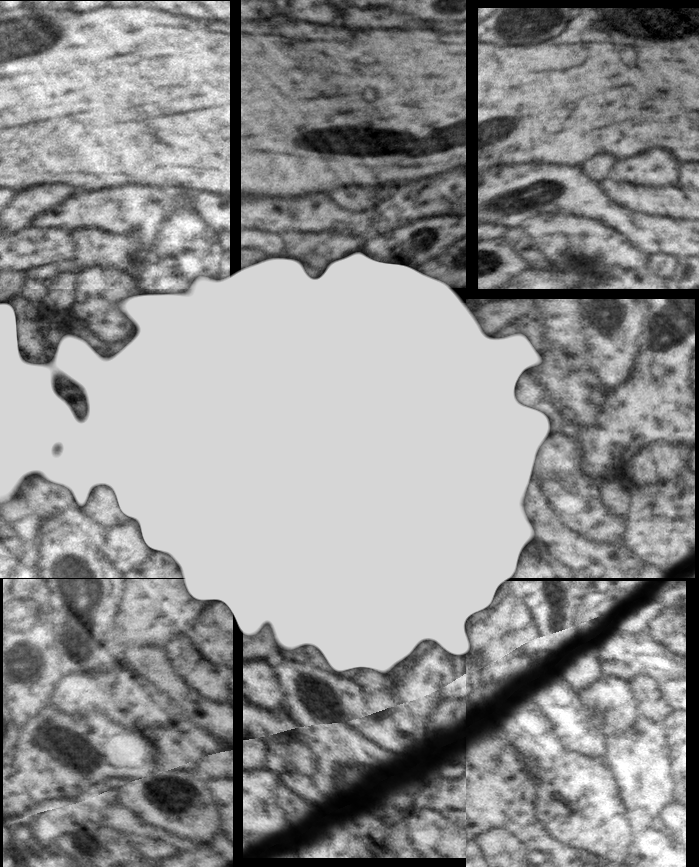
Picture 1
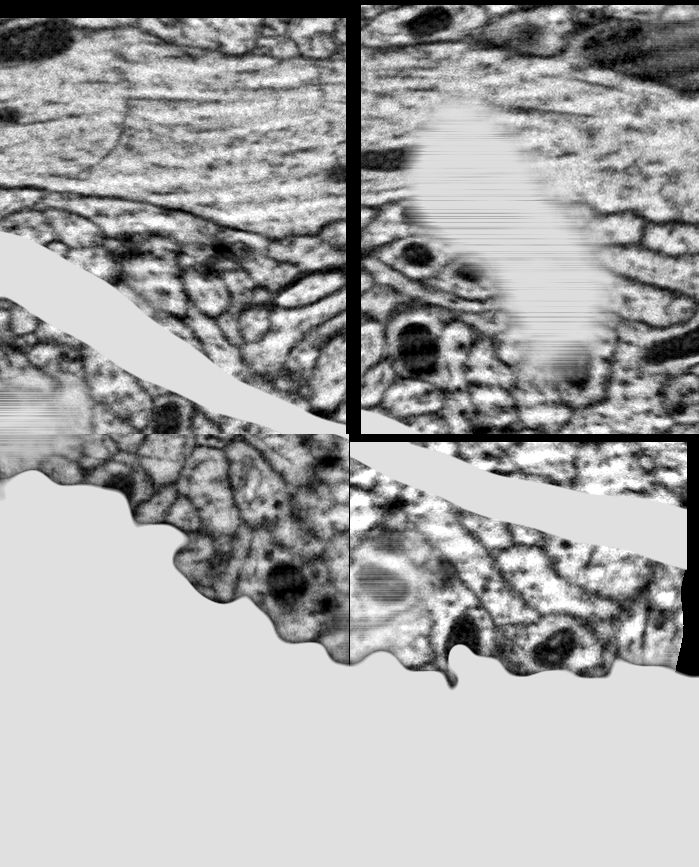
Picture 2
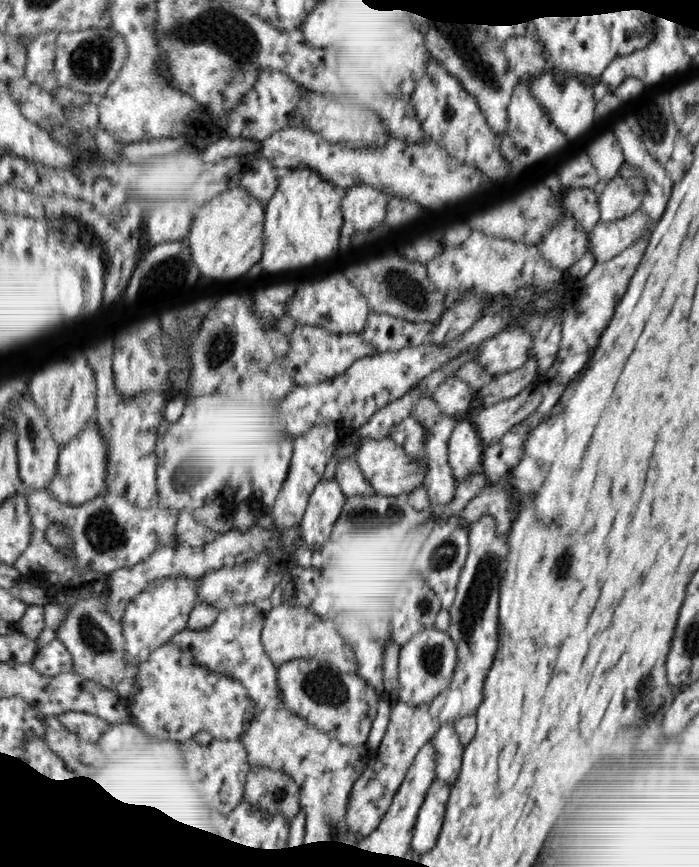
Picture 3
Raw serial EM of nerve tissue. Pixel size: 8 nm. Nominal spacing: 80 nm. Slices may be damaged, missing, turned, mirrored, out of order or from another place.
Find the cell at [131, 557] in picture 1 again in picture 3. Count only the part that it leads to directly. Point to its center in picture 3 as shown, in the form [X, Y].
[363, 206]

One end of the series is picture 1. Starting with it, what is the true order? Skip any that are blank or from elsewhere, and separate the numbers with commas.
1, 2, 3

